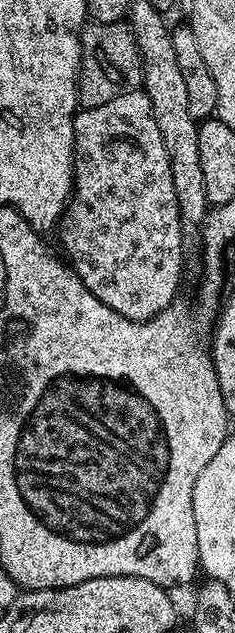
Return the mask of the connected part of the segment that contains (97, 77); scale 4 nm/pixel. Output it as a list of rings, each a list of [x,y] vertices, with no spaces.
[[[90,21],[81,31],[81,70],[77,74],[77,100],[82,107],[98,106],[107,104],[116,94],[126,94],[128,90],[140,90],[143,83],[143,64],[141,63],[141,53],[135,44],[133,35],[129,32],[128,25],[99,24]]]

